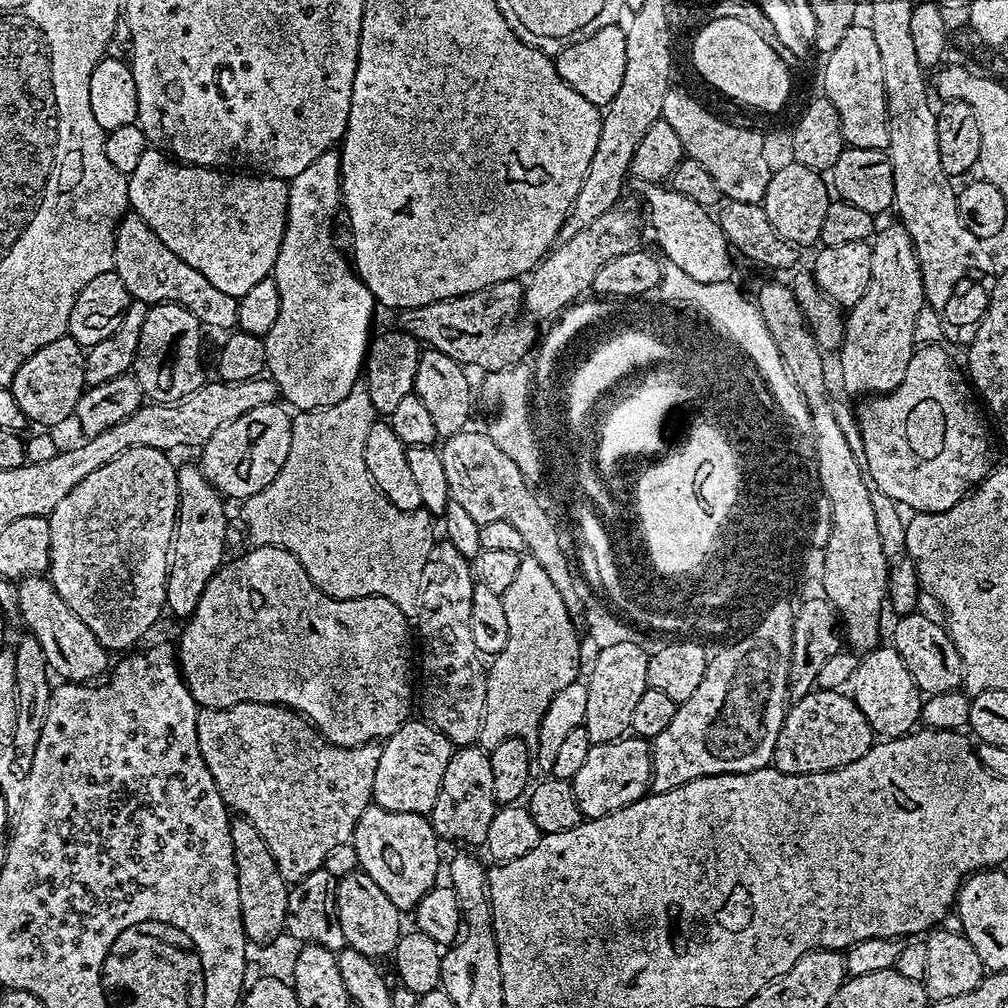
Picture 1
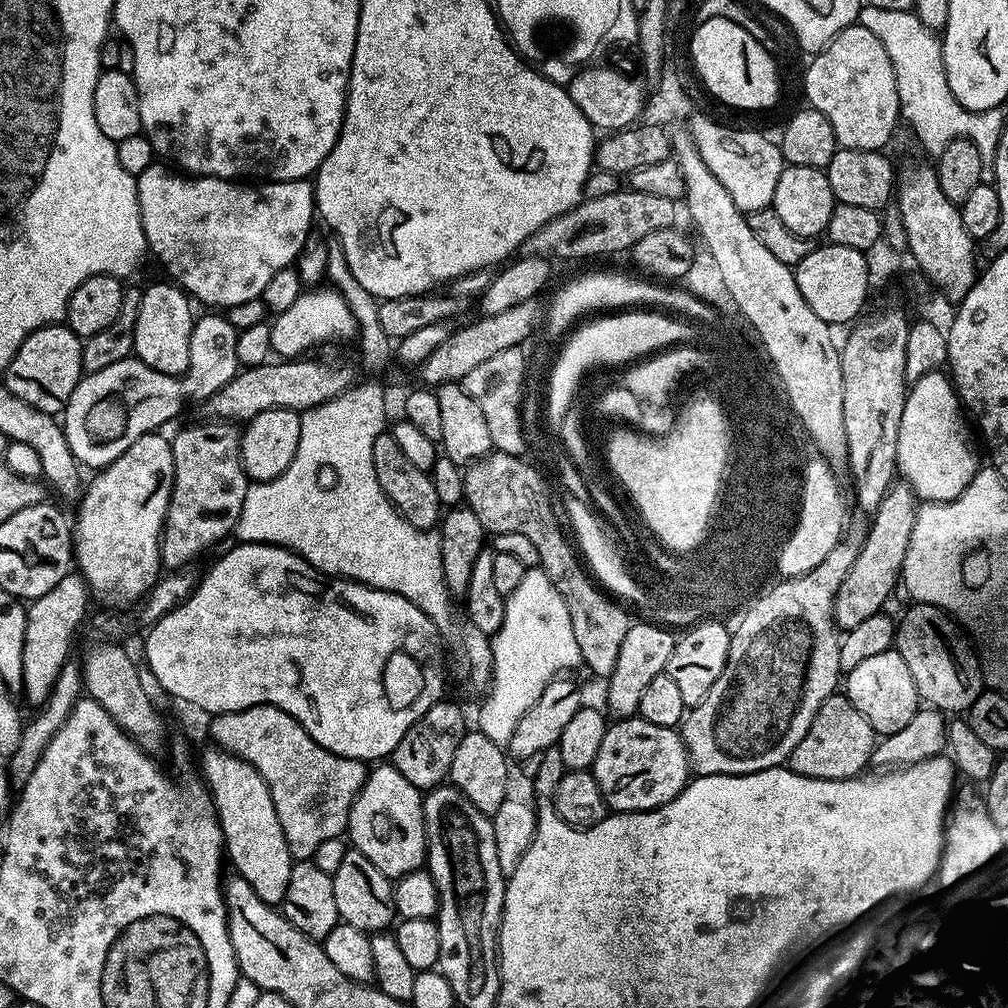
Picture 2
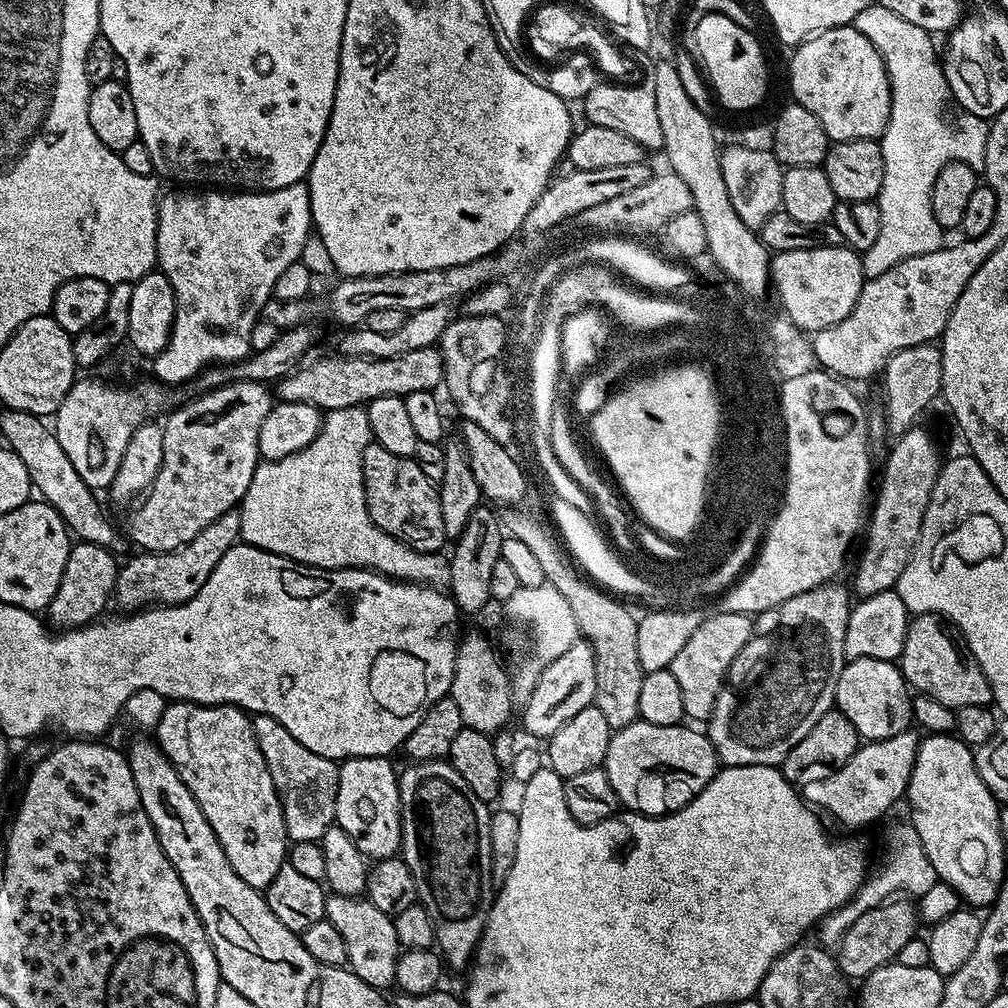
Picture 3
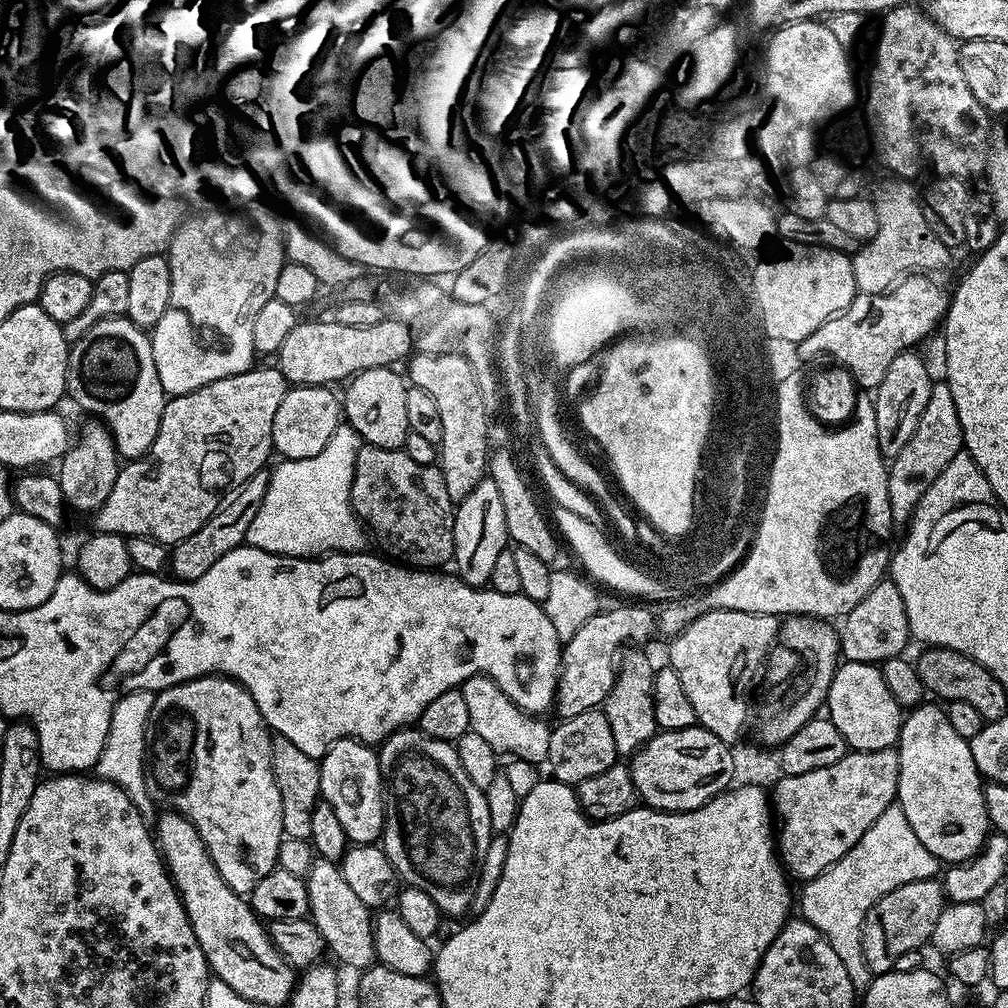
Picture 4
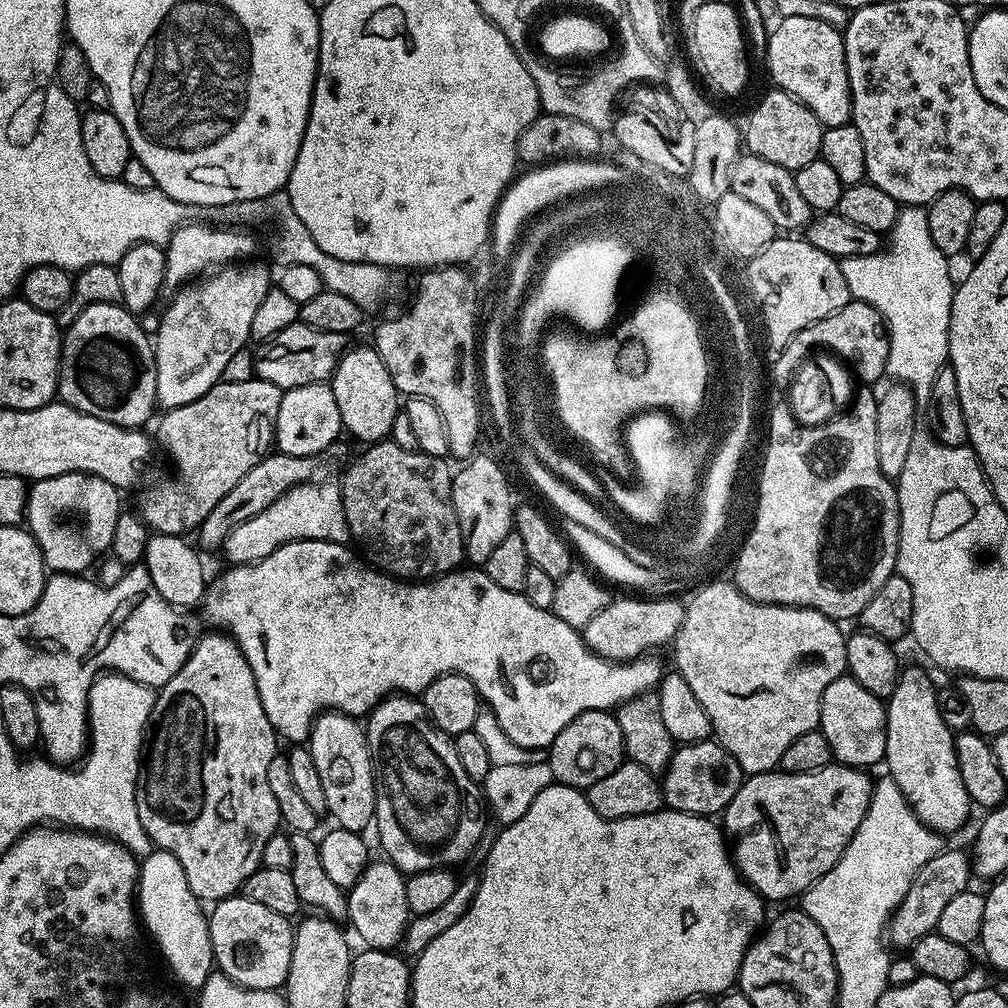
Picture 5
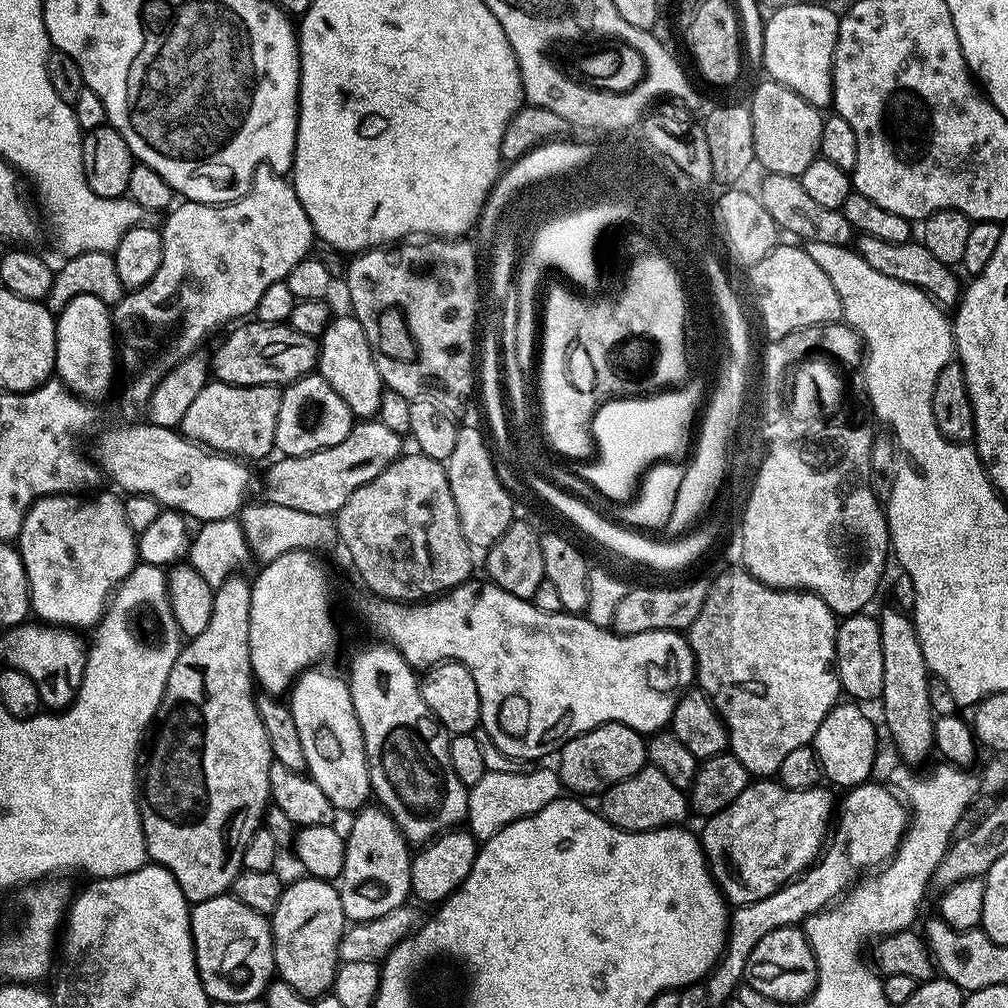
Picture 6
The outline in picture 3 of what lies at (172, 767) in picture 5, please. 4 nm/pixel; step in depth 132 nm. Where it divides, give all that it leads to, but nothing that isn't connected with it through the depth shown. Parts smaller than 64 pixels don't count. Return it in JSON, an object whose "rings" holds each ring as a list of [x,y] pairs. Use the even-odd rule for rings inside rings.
{"rings":[[[172,702],[165,707],[162,718],[155,726],[154,740],[166,758],[172,761],[178,770],[178,778],[186,782],[198,806],[202,806],[206,822],[210,822],[230,866],[234,866],[234,874],[238,874],[238,878],[252,888],[267,888],[274,874],[278,874],[280,867],[286,863],[290,841],[274,778],[270,778],[266,758],[262,758],[249,713],[235,708],[233,704]]]}

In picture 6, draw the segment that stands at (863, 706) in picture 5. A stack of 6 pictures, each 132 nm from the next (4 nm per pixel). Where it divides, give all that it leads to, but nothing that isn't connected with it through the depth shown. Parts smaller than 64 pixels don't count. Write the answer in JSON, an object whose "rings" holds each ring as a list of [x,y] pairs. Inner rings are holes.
{"rings":[[[837,702],[826,718],[822,718],[822,726],[818,726],[811,743],[811,747],[816,750],[823,779],[829,780],[829,785],[837,784],[840,790],[869,783],[871,776],[868,775],[876,764],[876,728],[871,718],[860,708],[863,707],[856,702]]]}

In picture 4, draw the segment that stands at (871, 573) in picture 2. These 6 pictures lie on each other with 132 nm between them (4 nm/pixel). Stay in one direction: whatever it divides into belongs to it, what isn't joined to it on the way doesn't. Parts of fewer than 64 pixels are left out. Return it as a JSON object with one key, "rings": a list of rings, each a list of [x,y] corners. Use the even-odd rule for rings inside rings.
{"rings":[[[947,382],[933,383],[930,399],[922,410],[922,418],[918,418],[918,427],[910,434],[910,442],[902,446],[899,454],[891,457],[887,465],[888,493],[890,494],[890,514],[892,523],[904,526],[912,519],[918,502],[922,502],[922,494],[930,490],[934,478],[950,466],[950,462],[964,448],[962,422],[958,422],[958,406],[954,406],[954,394],[950,394]]]}

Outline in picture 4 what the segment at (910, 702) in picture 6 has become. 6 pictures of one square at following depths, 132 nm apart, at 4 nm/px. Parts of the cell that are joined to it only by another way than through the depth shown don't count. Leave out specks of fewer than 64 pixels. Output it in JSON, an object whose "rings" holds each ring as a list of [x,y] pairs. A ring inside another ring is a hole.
{"rings":[[[921,702],[911,709],[905,715],[904,724],[900,727],[900,738],[896,753],[898,754],[898,790],[896,798],[902,810],[902,814],[906,814],[906,822],[910,822],[910,830],[914,830],[914,834],[918,834],[918,842],[922,842],[922,846],[926,846],[926,850],[930,850],[930,854],[934,854],[945,865],[951,866],[960,864],[964,860],[970,860],[977,856],[984,847],[984,841],[990,835],[990,825],[988,815],[986,814],[986,802],[984,801],[984,785],[985,781],[980,780],[980,768],[976,765],[976,756],[972,753],[973,745],[969,741],[962,738],[962,734],[950,727],[950,718],[946,718],[944,708],[939,703],[928,704],[929,702]]]}

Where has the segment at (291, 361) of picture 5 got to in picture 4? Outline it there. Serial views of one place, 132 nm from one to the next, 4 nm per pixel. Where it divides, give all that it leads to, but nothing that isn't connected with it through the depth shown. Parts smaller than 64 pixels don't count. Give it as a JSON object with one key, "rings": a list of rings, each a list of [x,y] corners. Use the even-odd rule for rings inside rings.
{"rings":[[[334,318],[299,321],[276,353],[277,367],[294,386],[321,387],[347,381],[362,370],[388,368],[403,363],[412,353],[411,325],[386,318],[373,326],[345,326]]]}

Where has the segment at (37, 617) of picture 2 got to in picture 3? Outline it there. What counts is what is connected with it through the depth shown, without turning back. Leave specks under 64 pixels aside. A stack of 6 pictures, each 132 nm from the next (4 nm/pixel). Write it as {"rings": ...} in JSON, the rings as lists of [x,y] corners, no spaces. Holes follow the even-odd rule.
{"rings":[[[83,542],[73,543],[70,554],[66,558],[66,570],[62,570],[62,582],[58,582],[58,590],[54,594],[54,598],[48,603],[46,609],[46,616],[49,621],[53,620],[55,627],[60,630],[67,630],[69,628],[83,628],[86,624],[91,624],[93,620],[103,617],[105,615],[106,609],[104,607],[110,604],[113,599],[114,593],[116,591],[116,573],[118,571],[118,560],[117,557],[113,556],[112,553],[108,552],[102,546],[94,546],[93,544],[86,544]]]}

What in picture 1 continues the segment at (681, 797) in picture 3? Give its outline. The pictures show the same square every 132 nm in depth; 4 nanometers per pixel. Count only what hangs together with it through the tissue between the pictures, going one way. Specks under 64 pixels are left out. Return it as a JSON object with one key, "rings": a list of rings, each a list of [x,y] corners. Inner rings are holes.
{"rings":[[[628,734],[621,739],[611,740],[605,744],[593,744],[590,754],[586,754],[586,762],[582,762],[578,774],[573,776],[571,781],[582,814],[590,820],[608,816],[612,812],[622,810],[644,799],[652,782],[652,749],[649,741],[635,734]]]}

